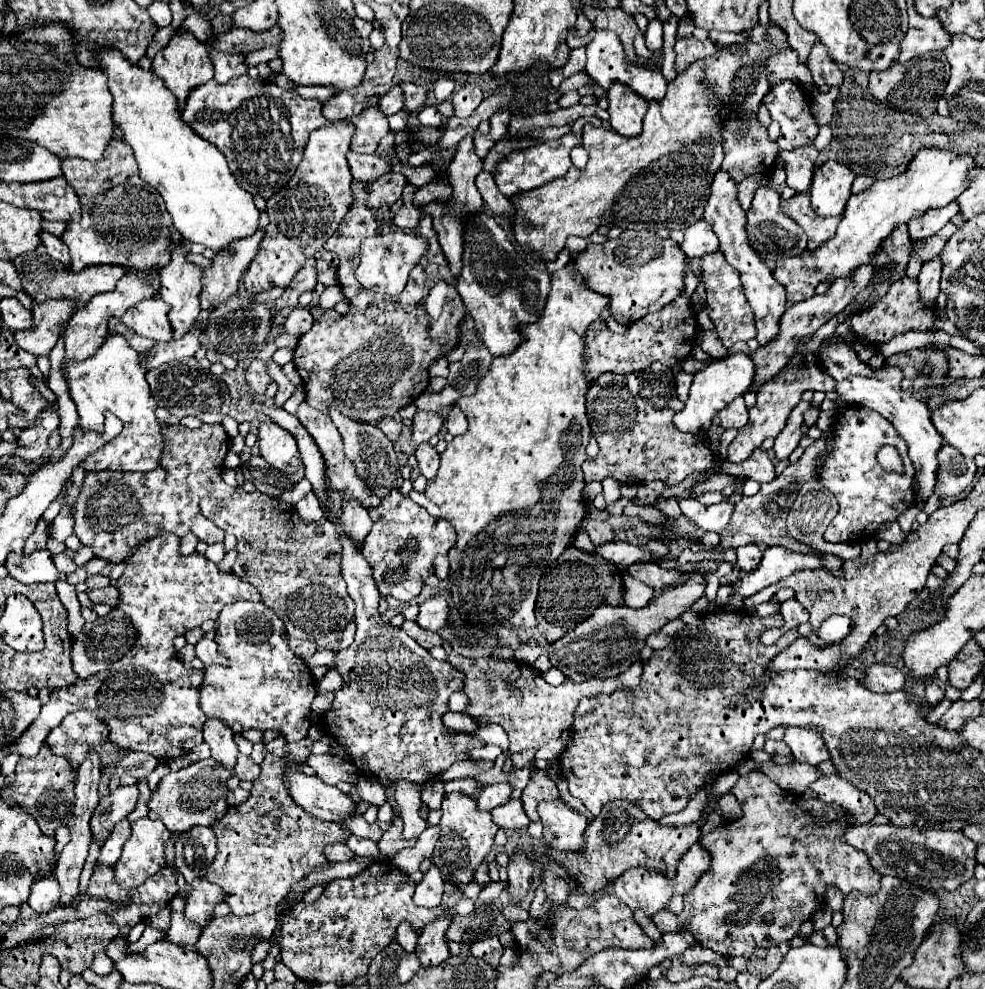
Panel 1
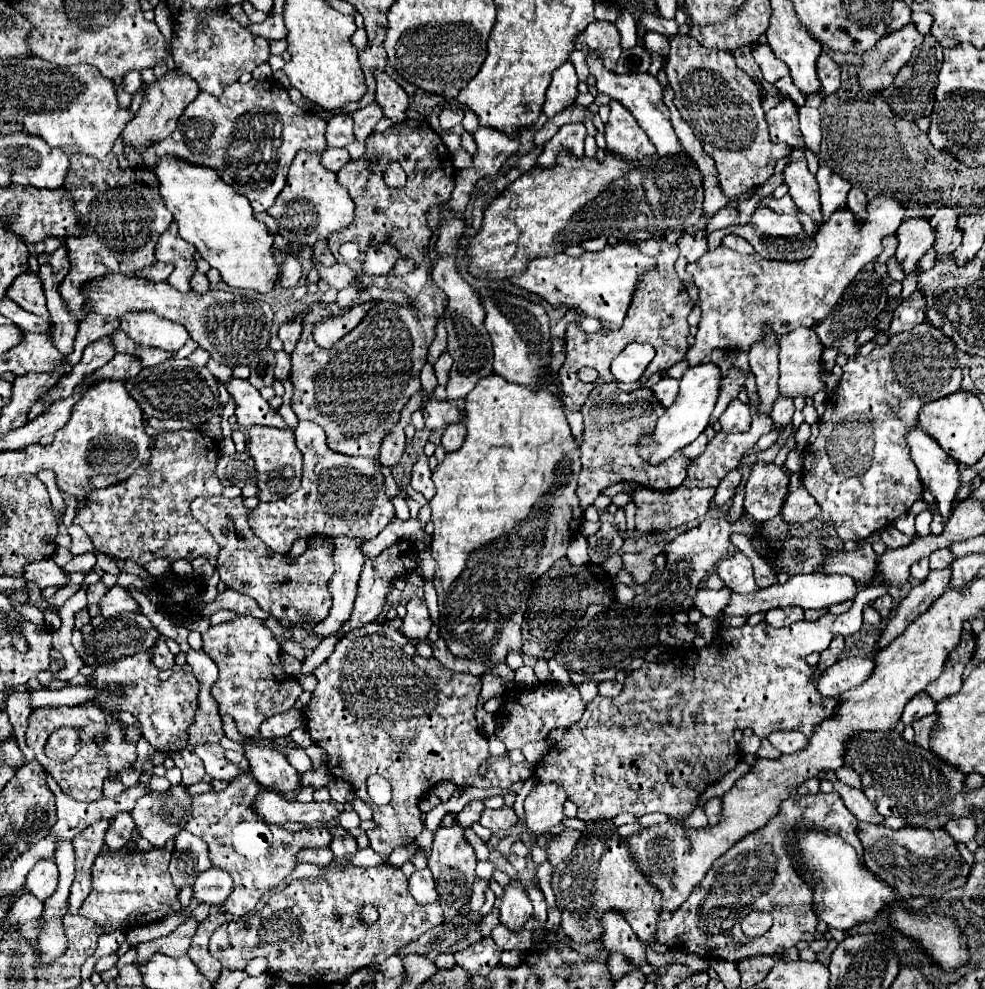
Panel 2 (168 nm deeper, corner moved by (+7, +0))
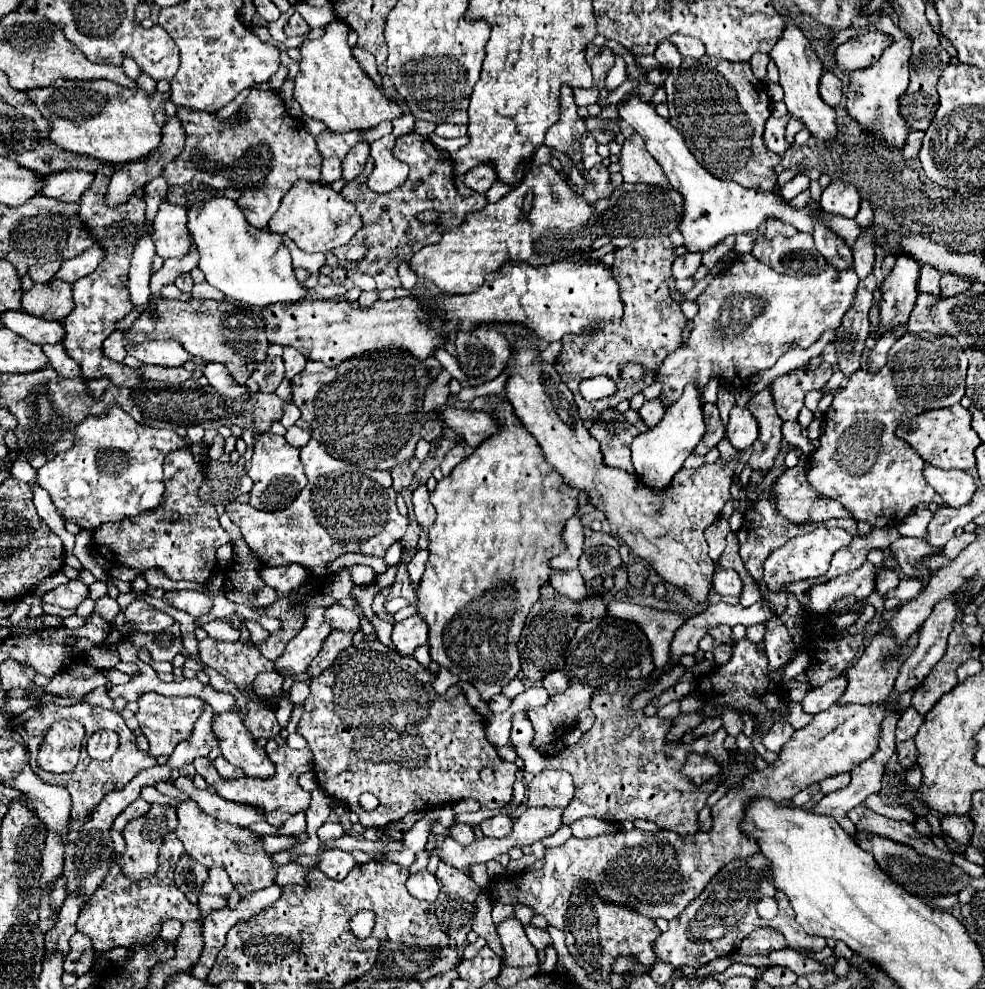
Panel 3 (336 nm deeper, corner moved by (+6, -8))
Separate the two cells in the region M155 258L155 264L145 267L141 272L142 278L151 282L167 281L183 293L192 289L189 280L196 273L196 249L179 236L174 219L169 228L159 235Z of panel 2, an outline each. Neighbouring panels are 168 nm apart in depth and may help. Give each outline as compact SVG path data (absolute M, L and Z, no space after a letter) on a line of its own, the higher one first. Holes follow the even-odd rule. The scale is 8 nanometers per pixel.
M174 219L169 228L159 235L155 258L156 261L174 265L174 270L167 279L169 285L183 293L192 289L189 280L196 273L196 249L179 236L178 225Z
M156 261L152 266L145 267L140 275L151 282L163 282L167 281L173 270L174 265Z

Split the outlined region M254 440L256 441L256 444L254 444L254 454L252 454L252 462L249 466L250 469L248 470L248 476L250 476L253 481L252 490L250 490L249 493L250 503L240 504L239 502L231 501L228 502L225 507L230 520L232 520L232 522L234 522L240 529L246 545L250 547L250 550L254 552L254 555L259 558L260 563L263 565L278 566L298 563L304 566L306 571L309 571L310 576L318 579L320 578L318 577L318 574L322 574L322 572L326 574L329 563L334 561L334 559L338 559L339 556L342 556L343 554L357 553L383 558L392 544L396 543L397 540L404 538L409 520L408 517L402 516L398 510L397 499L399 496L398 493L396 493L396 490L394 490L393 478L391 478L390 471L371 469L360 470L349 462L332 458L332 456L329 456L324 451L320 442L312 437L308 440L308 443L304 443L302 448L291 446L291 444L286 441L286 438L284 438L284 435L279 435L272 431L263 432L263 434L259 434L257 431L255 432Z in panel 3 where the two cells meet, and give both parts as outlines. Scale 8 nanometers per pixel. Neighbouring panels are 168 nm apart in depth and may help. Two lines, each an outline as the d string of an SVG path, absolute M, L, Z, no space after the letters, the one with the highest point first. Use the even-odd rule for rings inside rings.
M257 431L254 440L256 441L254 454L252 454L252 462L248 470L248 476L253 481L252 490L249 493L250 506L269 513L284 510L296 500L307 483L304 465L299 457L299 448L291 446L284 435L272 431L263 432L263 434Z
M310 438L308 440L308 443L304 443L304 446L302 448L299 448L299 457L304 465L304 471L306 473L307 483L306 486L304 486L302 492L300 492L299 496L296 497L296 500L290 504L290 506L287 506L287 508L284 508L284 510L278 510L272 513L263 511L263 510L257 510L255 508L252 508L250 506L250 503L242 503L236 501L228 502L226 507L226 512L238 526L240 529L240 532L242 533L242 536L244 537L244 541L246 542L246 545L250 547L250 550L254 552L254 555L259 558L260 563L263 565L268 566L278 566L278 565L288 565L292 563L298 563L304 568L306 568L306 571L309 571L309 575L314 577L315 579L318 579L318 574L326 574L329 563L331 561L334 561L334 559L338 559L339 556L342 556L346 553L357 553L357 554L363 554L363 555L371 555L383 558L383 556L386 554L386 551L392 544L396 543L397 540L403 539L405 532L407 530L408 526L408 517L402 516L400 514L400 511L397 507L397 499L399 498L398 493L396 493L396 490L394 490L393 487L393 478L391 478L390 471L386 470L371 470L371 469L365 469L360 470L357 467L353 466L349 462L344 462L343 460L337 460L336 458L332 458L332 456L329 456L323 449L322 445L318 440L315 440L314 438Z

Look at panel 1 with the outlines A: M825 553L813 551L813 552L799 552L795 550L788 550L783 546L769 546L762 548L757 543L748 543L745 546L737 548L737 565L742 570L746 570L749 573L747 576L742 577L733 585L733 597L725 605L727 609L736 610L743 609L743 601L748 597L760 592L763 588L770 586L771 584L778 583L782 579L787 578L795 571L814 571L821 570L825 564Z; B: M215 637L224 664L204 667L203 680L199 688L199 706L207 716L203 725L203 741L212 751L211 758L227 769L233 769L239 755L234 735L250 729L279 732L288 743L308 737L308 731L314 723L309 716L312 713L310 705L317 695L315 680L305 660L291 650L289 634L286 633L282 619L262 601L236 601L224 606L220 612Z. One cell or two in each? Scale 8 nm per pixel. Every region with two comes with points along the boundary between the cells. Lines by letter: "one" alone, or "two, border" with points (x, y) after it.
A: two, border (763, 548), (758, 565), (748, 571)
B: two, border (207, 718), (219, 717), (235, 732)

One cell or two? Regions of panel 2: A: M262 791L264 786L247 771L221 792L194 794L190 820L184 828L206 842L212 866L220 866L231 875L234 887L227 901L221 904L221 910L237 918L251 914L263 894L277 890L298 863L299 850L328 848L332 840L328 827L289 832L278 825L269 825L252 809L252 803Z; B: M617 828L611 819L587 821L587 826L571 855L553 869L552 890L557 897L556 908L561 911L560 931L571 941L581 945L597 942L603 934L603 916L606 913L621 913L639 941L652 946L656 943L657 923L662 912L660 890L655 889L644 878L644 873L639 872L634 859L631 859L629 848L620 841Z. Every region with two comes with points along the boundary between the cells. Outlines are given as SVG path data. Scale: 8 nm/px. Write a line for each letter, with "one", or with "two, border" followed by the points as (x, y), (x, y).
A: one
B: one

